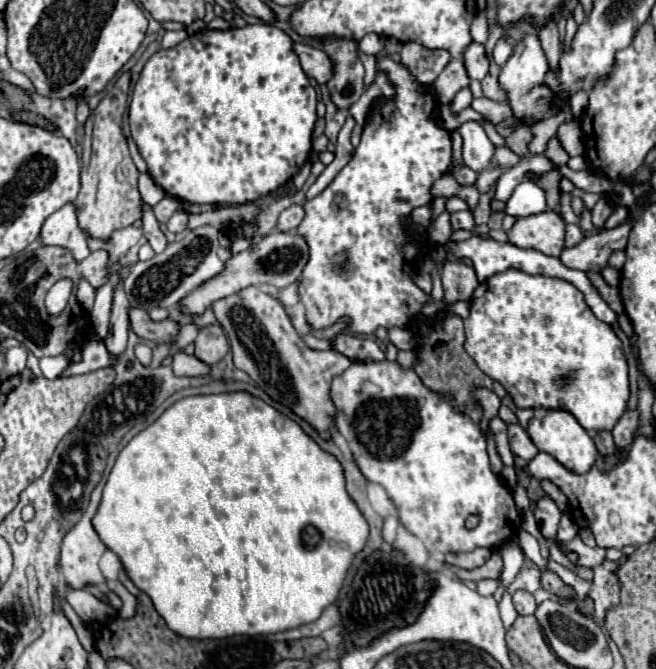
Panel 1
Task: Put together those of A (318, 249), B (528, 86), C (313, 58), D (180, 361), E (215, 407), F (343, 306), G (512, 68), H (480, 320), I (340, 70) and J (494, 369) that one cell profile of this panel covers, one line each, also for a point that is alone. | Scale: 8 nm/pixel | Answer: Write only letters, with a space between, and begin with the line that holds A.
A F
B G
C
D
E
H J
I

